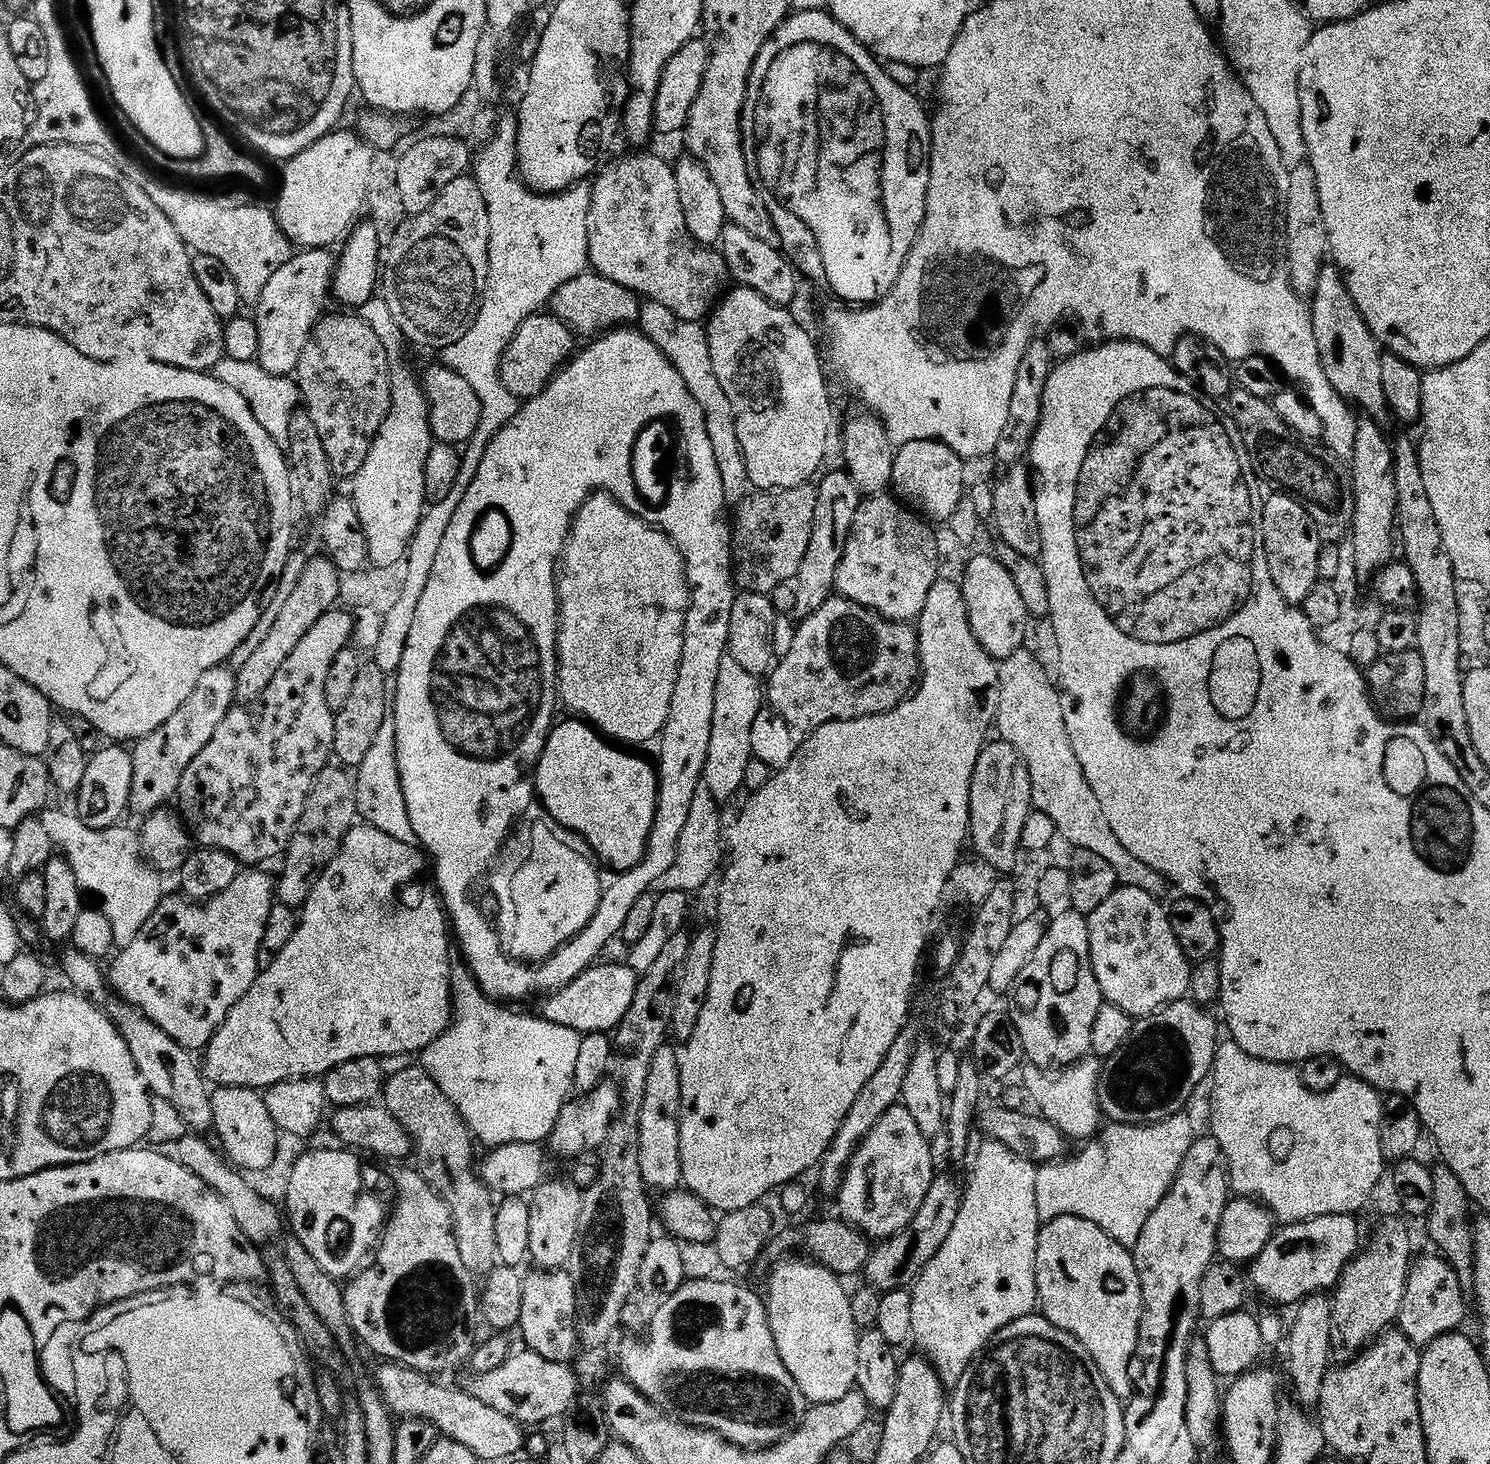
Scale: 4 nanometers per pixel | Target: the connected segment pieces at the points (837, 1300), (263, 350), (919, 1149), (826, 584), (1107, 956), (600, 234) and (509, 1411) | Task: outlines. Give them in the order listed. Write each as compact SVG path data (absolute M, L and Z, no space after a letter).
M784 1258L779 1261L780 1264L772 1272L772 1277L768 1280L768 1296L766 1292L766 1303L768 1306L768 1321L770 1322L770 1330L774 1334L774 1342L778 1346L778 1354L782 1354L782 1362L786 1362L786 1370L790 1370L790 1374L794 1378L794 1382L798 1382L798 1386L802 1390L802 1394L813 1405L829 1404L830 1402L838 1402L838 1398L846 1398L846 1394L850 1394L856 1387L856 1379L858 1378L858 1327L856 1328L856 1316L852 1313L852 1300L848 1297L848 1292L844 1289L845 1281L841 1277L834 1275L828 1268L822 1267L821 1264L813 1262L811 1259L792 1260L796 1258Z
M326 248L297 251L290 258L290 262L286 262L286 266L282 266L282 270L278 270L278 274L274 274L274 278L270 278L266 290L262 290L262 298L254 305L254 312L256 312L254 319L258 330L256 360L262 366L262 370L270 370L270 374L287 377L291 377L295 373L302 350L306 347L312 329L325 315L324 303L330 300L332 276L336 273L338 263L337 257L331 256L332 254Z
M903 1106L886 1110L859 1144L844 1172L838 1193L842 1219L876 1242L902 1231L914 1214L918 1214L926 1190L930 1190L932 1180L938 1175L932 1144L930 1137L922 1134L914 1122L910 1110Z
M847 471L832 472L816 488L814 523L811 526L810 545L799 566L799 572L792 581L794 587L795 619L801 620L813 616L818 609L831 599L835 591L837 568L841 564L845 544L849 538L849 530L854 522L854 514L858 510L862 493Z
M1120 886L1088 916L1092 969L1098 978L1100 993L1107 1003L1126 1010L1126 1014L1133 1018L1148 1016L1175 1000L1185 999L1192 987L1193 965L1174 934L1174 926L1170 926L1168 908L1160 904L1157 897L1143 889Z
M636 150L633 156L614 161L595 177L588 219L588 263L606 279L628 288L645 301L653 300L666 306L666 310L674 310L678 318L703 321L721 299L724 283L729 283L728 267L719 251L697 244L690 234L686 214L682 214L675 167L644 151L648 150Z
M536 1350L509 1355L504 1364L476 1381L476 1397L486 1402L486 1406L494 1406L494 1410L502 1410L502 1414L519 1420L524 1426L544 1424L547 1420L559 1421L565 1415L563 1412L575 1402L578 1389L575 1371L568 1364L550 1362Z

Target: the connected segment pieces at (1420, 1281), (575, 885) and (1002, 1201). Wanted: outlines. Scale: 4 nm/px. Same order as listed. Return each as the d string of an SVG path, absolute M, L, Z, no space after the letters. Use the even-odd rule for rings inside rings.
M1424 1256L1415 1261L1408 1271L1405 1301L1402 1302L1398 1321L1399 1331L1417 1346L1427 1346L1438 1338L1461 1327L1470 1308L1464 1305L1464 1292L1456 1272L1440 1256Z
M625 326L621 327L619 330L609 331L607 334L601 335L601 340L596 340L593 342L589 348L581 347L579 351L573 355L572 359L544 385L544 388L539 392L537 396L533 396L531 400L527 401L521 407L520 411L516 413L515 418L511 420L510 423L505 426L505 428L500 431L496 437L490 442L490 446L486 451L484 451L484 457L482 462L478 466L478 474L474 474L474 482L470 482L470 486L466 490L466 494L462 498L462 502L458 506L458 510L454 514L454 518L450 522L450 526L446 530L446 538L442 538L442 546L438 550L438 558L434 562L434 570L430 574L430 582L426 582L426 591L422 594L422 602L418 602L418 610L414 610L414 626L410 626L410 638L406 642L406 650L402 654L402 666L400 671L395 673L394 679L396 682L396 695L394 697L394 711L396 713L396 741L398 742L398 770L400 771L400 781L404 789L410 789L410 794L406 795L406 810L410 814L410 826L414 826L414 834L416 835L419 847L423 849L425 855L429 858L430 864L432 866L432 874L428 875L426 880L419 876L408 877L408 880L404 880L403 884L397 884L396 888L396 897L400 905L405 907L423 907L426 909L433 908L434 910L439 910L440 916L443 917L443 937L444 942L446 942L446 969L448 970L448 991L453 992L452 990L452 977L453 969L455 968L455 961L462 956L462 943L460 942L460 934L465 933L466 924L469 920L480 925L480 930L483 933L483 945L484 947L490 948L490 950L498 950L500 956L504 957L504 960L509 961L508 970L512 971L516 965L522 965L523 969L529 969L534 966L534 961L537 962L537 965L546 965L546 970L566 970L562 974L566 976L580 976L581 973L585 971L588 967L591 967L598 957L602 950L605 948L606 943L614 939L616 935L624 928L624 923L628 920L628 915L631 914L632 910L635 908L636 903L644 896L644 891L647 888L651 889L655 885L656 879L663 874L665 869L669 868L672 864L674 858L676 857L676 847L678 846L678 838L682 836L682 829L686 826L686 818L690 816L690 805L694 803L694 790L698 790L698 786L704 779L704 767L706 766L706 754L710 750L710 730L712 729L712 723L714 722L714 690L718 686L718 666L722 666L722 658L728 651L728 639L730 638L730 610L734 610L734 602L736 601L738 595L738 589L734 583L734 560L729 553L732 551L732 524L728 515L726 516L726 510L728 510L728 503L725 498L725 491L722 489L722 476L718 474L718 462L714 458L714 446L710 446L710 438L707 436L708 431L704 425L704 415L702 414L702 406L698 406L698 402L694 402L694 394L690 394L690 390L686 390L686 382L682 382L682 374L678 374L678 370L674 370L674 366L666 358L666 354L662 354L662 350L658 350L658 346L654 346L654 342L650 342L650 338L644 335L643 332L639 330L633 330L631 327ZM597 490L603 490L609 495L614 495L617 500L620 501L624 507L628 508L636 516L640 517L643 520L647 520L649 524L661 528L668 536L672 537L672 543L676 545L676 548L679 550L681 556L684 558L684 568L687 570L688 586L690 589L690 607L688 610L688 621L684 627L684 645L682 646L682 662L680 663L680 677L677 682L677 689L675 691L675 701L672 703L671 715L669 721L666 722L666 734L662 741L662 754L661 764L662 764L662 776L658 780L658 787L656 789L656 794L658 798L658 814L656 815L656 820L652 823L652 836L648 839L648 848L644 852L644 857L632 868L629 872L621 872L615 877L605 887L603 890L604 897L600 900L600 890L602 890L602 884L598 880L597 865L591 864L584 860L580 860L580 855L572 856L572 852L568 852L568 848L564 848L562 842L558 842L556 837L556 831L559 830L562 826L562 821L559 820L554 814L550 814L550 810L547 806L547 801L543 801L545 798L545 793L541 791L539 782L540 779L537 778L534 774L528 774L528 777L525 780L522 780L521 774L522 770L518 766L526 766L533 763L536 759L539 759L539 756L543 753L544 744L548 740L548 735L554 727L554 719L552 720L552 711L555 710L556 704L558 708L558 689L556 686L556 635L560 633L560 600L556 596L556 573L558 571L558 561L563 553L564 545L568 538L568 533L572 531L572 521L580 508L588 501L588 497L593 495ZM448 894L454 894L456 896L464 896L464 904L473 912L471 916L463 912L460 908L455 908L452 905L452 900L448 897ZM548 907L557 908L562 915L556 920L556 928L552 925L552 920L547 916ZM555 932L561 936L562 939L568 940L571 936L576 936L576 938L564 948L557 950L556 954L550 958L544 956L544 952L552 952L556 948L556 936Z
M988 1140L976 1152L976 1161L972 1164L972 1173L964 1184L964 1201L960 1203L958 1218L954 1218L954 1228L950 1230L950 1238L942 1242L942 1250L930 1258L930 1262L923 1268L920 1275L916 1277L911 1285L912 1305L914 1306L914 1322L912 1323L912 1335L915 1343L920 1343L919 1350L926 1359L936 1368L940 1380L945 1386L954 1386L962 1378L966 1366L988 1346L989 1340L998 1334L1010 1322L1014 1322L1023 1316L1033 1315L1038 1308L1038 1297L1036 1294L1036 1251L1038 1250L1038 1238L1042 1221L1038 1214L1038 1194L1036 1193L1036 1170L1037 1165L1031 1160L1014 1154L1005 1144L999 1144L997 1140Z

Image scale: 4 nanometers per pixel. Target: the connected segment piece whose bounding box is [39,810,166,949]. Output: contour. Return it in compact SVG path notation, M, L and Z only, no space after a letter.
M45 811L39 817L53 845L62 851L63 859L74 870L78 886L85 897L93 896L95 907L106 914L114 930L117 949L130 946L138 938L138 930L150 922L150 914L159 906L166 889L160 881L161 873L142 855L141 837L123 826L90 829L76 814Z

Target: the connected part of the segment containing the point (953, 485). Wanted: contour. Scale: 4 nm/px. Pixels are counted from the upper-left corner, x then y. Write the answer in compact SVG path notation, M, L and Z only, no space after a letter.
M915 440L897 449L892 486L894 490L896 488L898 492L896 494L903 501L918 503L921 508L919 511L925 517L930 516L934 520L946 522L957 512L958 506L964 499L966 492L964 468L966 466L960 456L940 441Z

